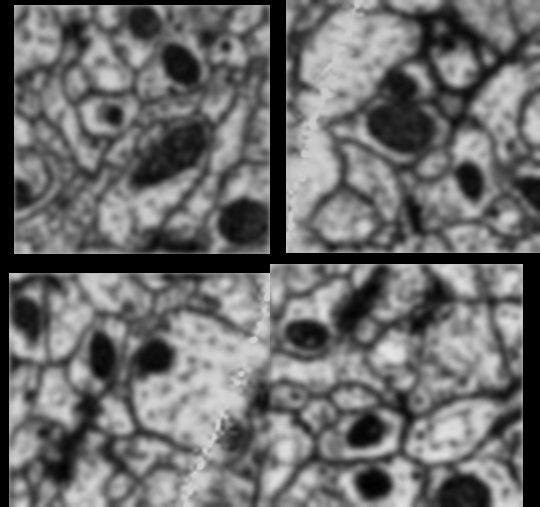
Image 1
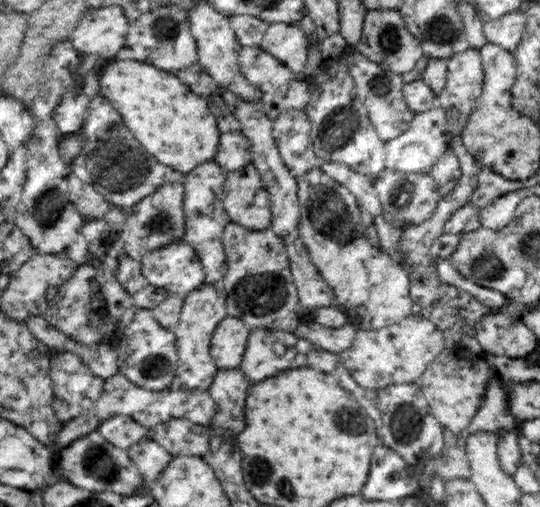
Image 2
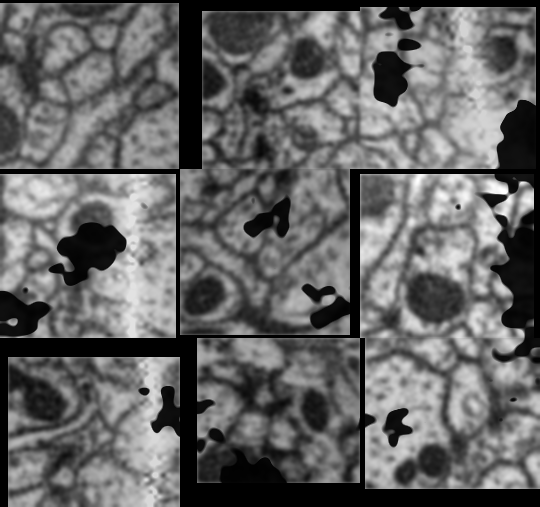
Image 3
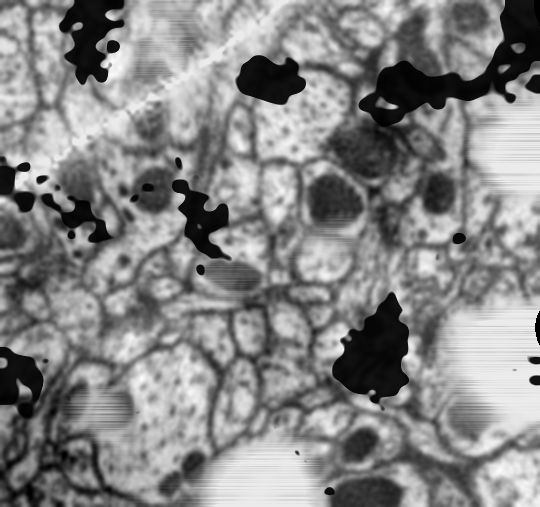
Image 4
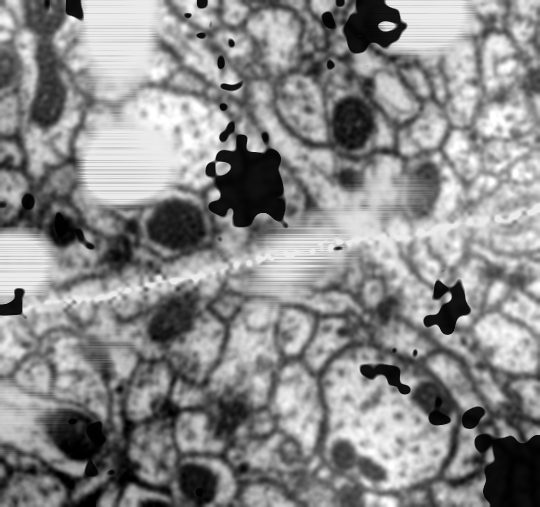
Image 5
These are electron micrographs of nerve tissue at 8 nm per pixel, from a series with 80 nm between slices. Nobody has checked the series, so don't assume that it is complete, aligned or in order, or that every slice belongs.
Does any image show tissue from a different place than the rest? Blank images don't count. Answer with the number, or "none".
none

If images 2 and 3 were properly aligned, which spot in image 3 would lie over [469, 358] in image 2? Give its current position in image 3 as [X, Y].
[56, 498]

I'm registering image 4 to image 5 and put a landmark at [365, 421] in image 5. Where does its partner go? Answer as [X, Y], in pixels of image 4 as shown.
[166, 436]

